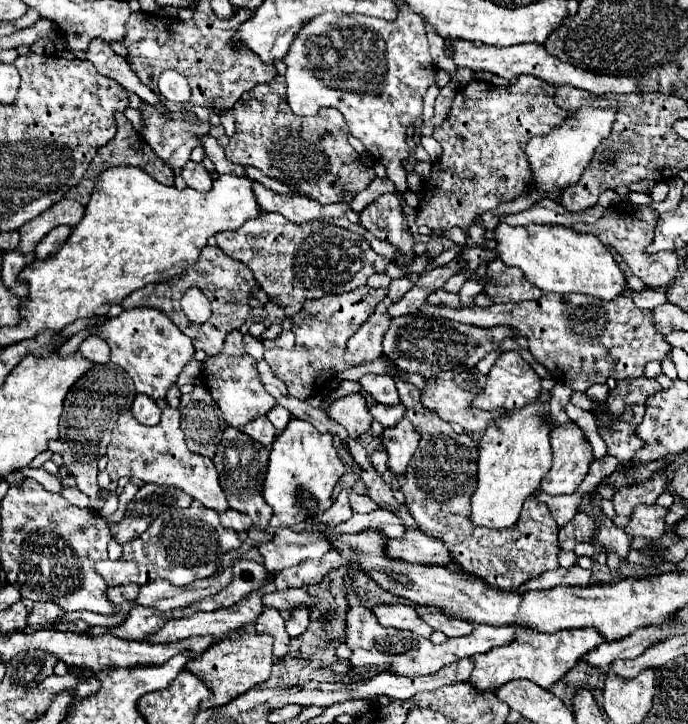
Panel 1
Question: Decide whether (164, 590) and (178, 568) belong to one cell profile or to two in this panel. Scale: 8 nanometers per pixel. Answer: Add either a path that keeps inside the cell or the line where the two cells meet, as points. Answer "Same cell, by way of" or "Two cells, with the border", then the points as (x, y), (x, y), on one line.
Two cells, with the border (140, 585), (151, 583), (156, 579), (165, 579), (169, 580), (171, 584), (186, 586), (191, 584), (191, 582), (217, 575), (223, 568)

